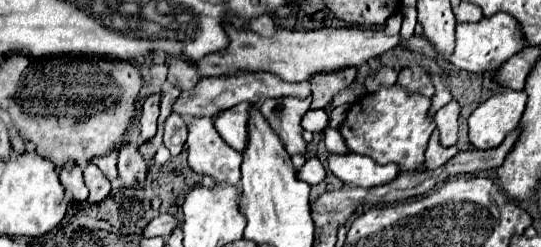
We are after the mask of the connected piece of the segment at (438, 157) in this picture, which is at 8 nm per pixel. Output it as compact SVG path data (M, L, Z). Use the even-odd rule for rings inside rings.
M436 128L429 139L427 149L425 151L425 167L427 169L437 169L443 163L447 163L451 157L455 157L461 149L457 147L441 147L438 140L439 130Z

